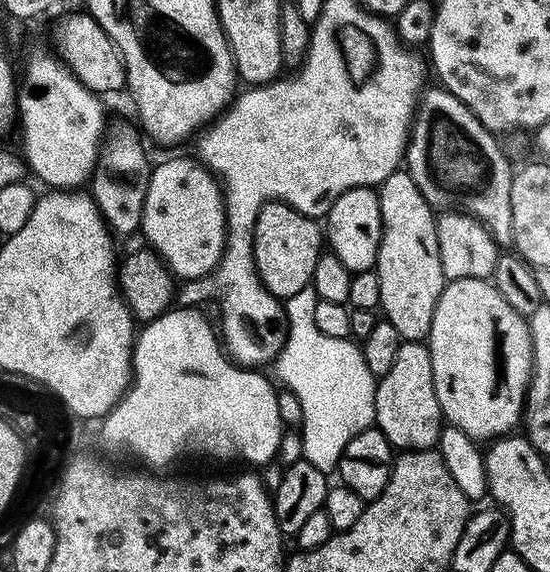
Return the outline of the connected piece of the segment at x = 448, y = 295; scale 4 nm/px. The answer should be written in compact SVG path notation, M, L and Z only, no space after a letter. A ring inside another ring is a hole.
M465 278L447 281L440 292L436 312L432 312L432 328L428 339L432 356L432 380L436 384L436 400L440 400L443 419L449 425L468 432L479 444L513 435L519 429L526 409L526 393L534 371L534 349L529 321L500 296L493 281Z

